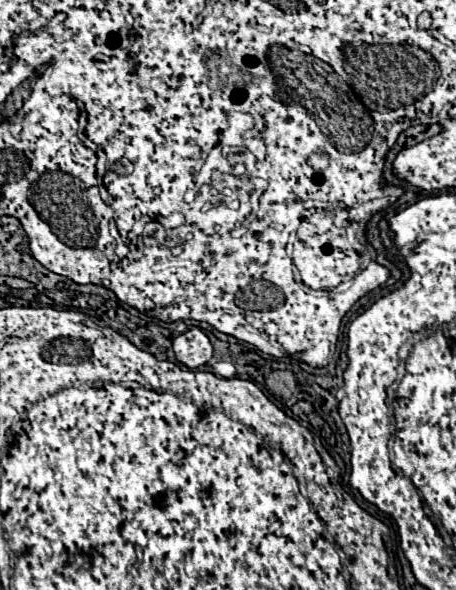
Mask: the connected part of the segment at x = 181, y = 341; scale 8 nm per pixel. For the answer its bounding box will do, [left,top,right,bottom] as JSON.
[173,326,213,370]

